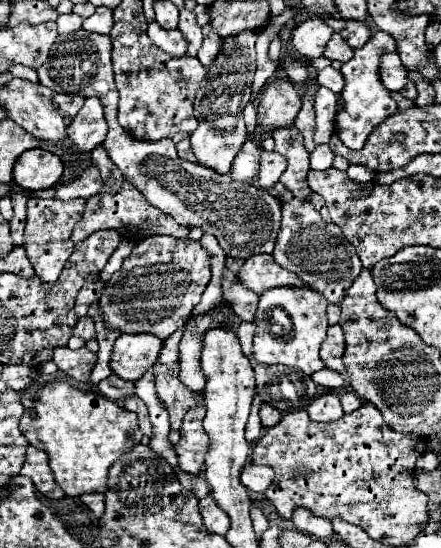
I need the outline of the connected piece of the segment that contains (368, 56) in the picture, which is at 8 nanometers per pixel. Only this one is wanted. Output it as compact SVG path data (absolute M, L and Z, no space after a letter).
M376 32L366 46L354 50L354 58L346 64L342 64L342 76L344 76L344 90L340 92L340 102L342 102L342 110L338 110L336 114L336 134L338 138L344 142L344 146L352 148L352 150L360 150L370 132L382 124L388 116L392 116L398 106L392 100L390 92L382 86L380 76L378 76L378 68L380 68L380 56L386 50L396 50L396 42L390 34L386 32Z

